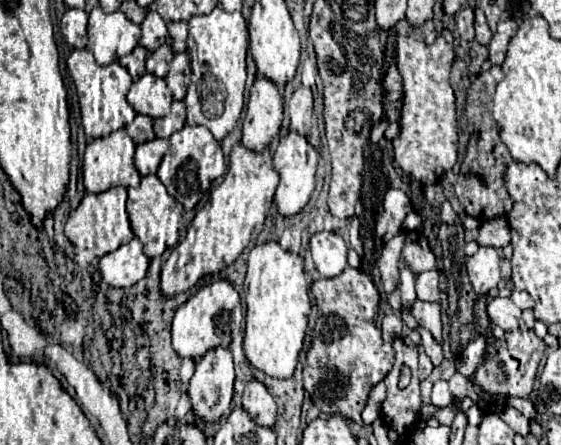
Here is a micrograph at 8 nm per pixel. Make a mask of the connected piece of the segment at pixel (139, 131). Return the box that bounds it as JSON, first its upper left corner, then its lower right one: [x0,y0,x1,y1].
[126,115,154,143]

